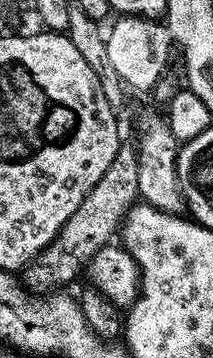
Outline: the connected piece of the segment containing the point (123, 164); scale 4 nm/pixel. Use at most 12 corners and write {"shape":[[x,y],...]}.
{"shape":[[122,144],[58,236],[22,271],[50,294],[117,237],[137,205],[138,156]]}

